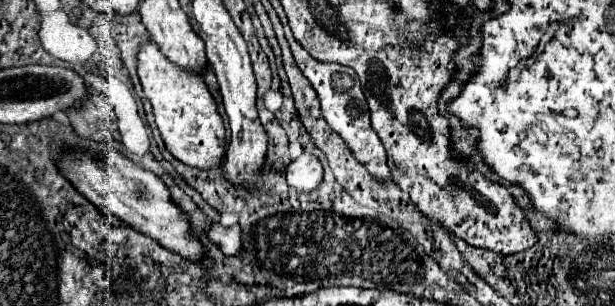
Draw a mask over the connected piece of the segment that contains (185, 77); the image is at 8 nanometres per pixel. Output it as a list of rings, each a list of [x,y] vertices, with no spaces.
[[[151,37],[139,45],[137,75],[145,97],[153,105],[155,123],[167,151],[179,161],[197,169],[211,169],[219,165],[225,153],[225,127],[221,115],[217,113],[217,103],[209,93],[203,77],[195,71],[187,71],[171,63]]]

